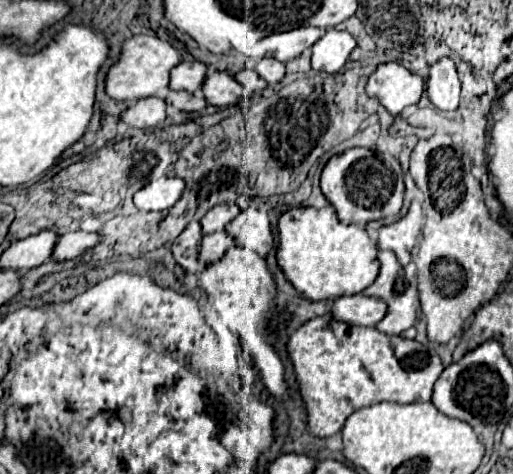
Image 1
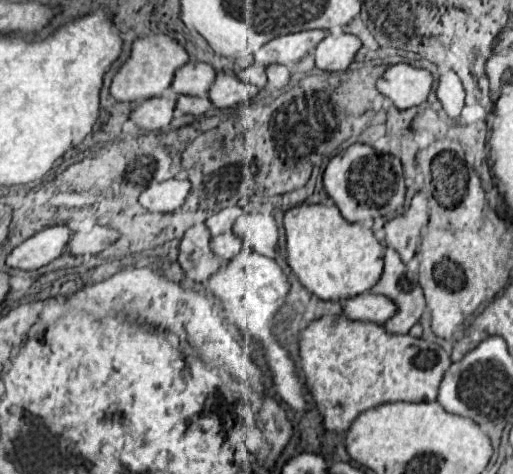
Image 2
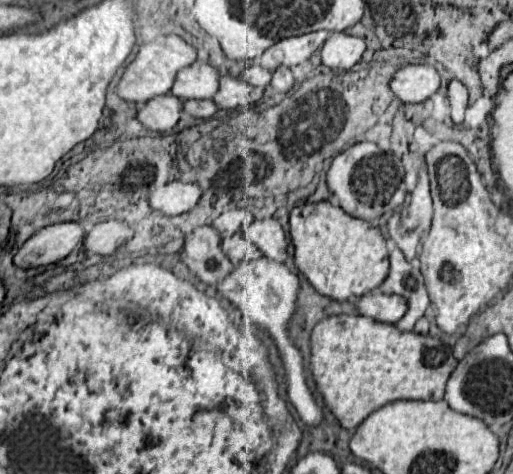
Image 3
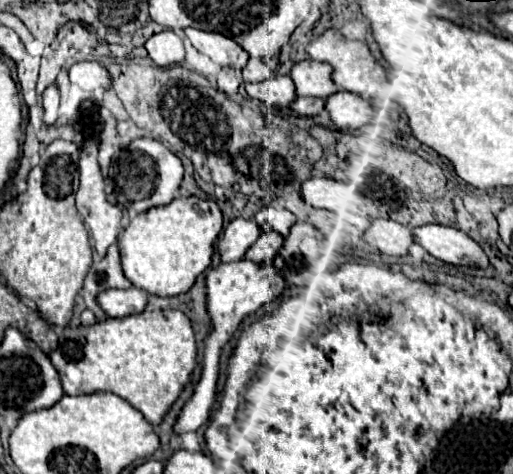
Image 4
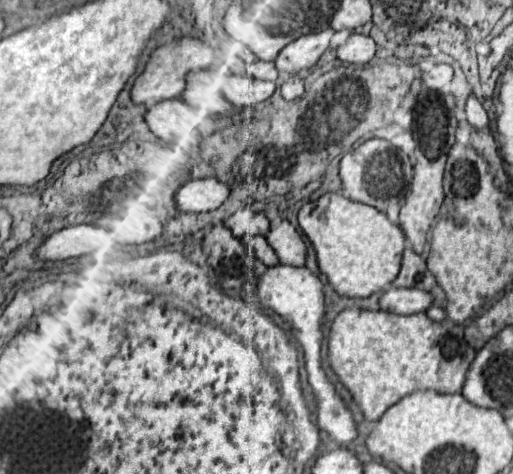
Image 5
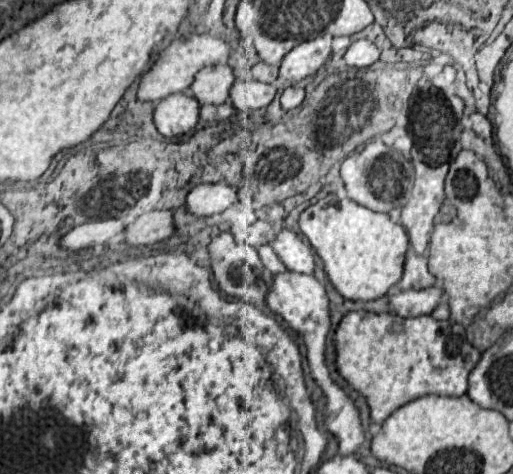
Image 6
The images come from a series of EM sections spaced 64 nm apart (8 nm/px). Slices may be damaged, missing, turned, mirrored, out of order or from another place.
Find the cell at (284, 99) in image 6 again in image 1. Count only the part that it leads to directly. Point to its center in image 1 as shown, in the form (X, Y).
(272, 70)

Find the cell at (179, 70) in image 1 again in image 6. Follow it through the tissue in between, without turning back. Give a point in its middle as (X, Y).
(211, 88)

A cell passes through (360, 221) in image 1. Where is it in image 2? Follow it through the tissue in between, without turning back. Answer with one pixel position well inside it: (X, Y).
(362, 182)

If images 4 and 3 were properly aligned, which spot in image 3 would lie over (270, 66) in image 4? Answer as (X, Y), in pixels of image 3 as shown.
(244, 70)

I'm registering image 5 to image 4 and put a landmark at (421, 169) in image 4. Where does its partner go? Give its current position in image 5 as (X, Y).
(86, 169)

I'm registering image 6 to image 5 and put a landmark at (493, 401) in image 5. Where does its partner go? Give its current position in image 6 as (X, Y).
(490, 405)

